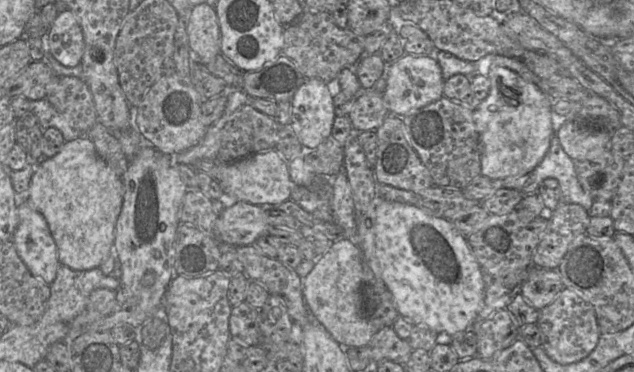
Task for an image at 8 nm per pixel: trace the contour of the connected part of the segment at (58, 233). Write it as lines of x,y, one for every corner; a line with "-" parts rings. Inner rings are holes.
86,135
65,142
55,156
42,158
36,163
27,200
45,218
61,264
74,270
99,268
114,251
123,185
120,176
97,154

